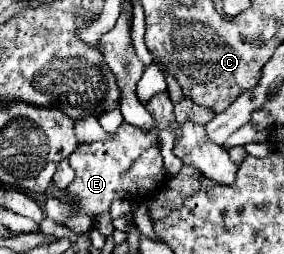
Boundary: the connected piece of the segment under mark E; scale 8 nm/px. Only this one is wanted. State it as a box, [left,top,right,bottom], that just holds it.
[67,123,165,217]

